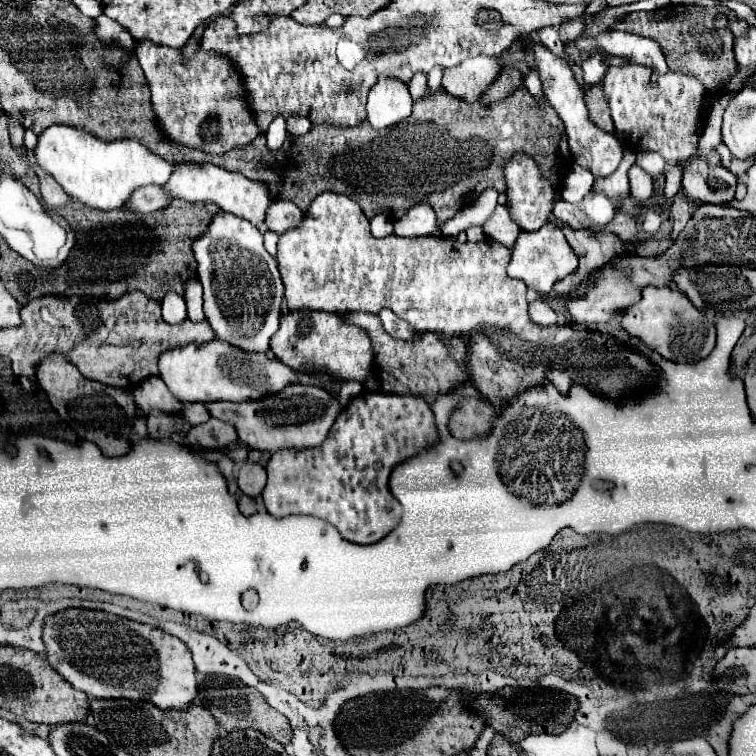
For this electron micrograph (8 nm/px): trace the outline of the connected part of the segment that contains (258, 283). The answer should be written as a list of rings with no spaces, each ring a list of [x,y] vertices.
[[[228,212],[216,214],[208,232],[194,244],[198,280],[204,286],[204,314],[212,330],[220,340],[240,350],[266,354],[272,336],[280,328],[284,282],[278,264],[258,250],[264,250],[260,230]]]

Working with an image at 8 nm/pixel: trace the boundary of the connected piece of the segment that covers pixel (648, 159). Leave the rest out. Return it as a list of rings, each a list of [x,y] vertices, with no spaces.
[[[640,152],[638,158],[636,158],[636,164],[642,166],[652,178],[660,176],[664,172],[664,166],[666,166],[664,158],[658,156],[658,154],[654,154],[654,152]]]

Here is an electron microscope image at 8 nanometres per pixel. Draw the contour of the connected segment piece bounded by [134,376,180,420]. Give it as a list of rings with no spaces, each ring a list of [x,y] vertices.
[[[150,376],[150,378],[142,380],[134,388],[134,402],[136,402],[136,408],[142,412],[142,420],[154,408],[158,408],[162,412],[164,410],[172,412],[172,410],[180,408],[180,402],[170,396],[166,384],[160,382],[156,376]]]

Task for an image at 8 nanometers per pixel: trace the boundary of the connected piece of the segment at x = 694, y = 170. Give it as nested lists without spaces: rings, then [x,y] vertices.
[[[692,158],[684,162],[682,188],[690,200],[714,202],[726,206],[734,200],[738,176],[724,166],[710,166],[706,158]]]

